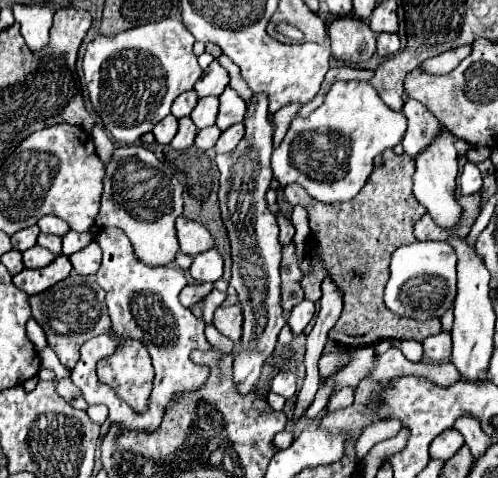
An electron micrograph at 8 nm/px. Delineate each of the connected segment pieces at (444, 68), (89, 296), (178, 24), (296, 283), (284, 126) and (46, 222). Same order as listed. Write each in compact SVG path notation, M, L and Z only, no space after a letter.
M460 46L460 48L454 48L454 50L448 50L436 58L428 58L426 62L422 62L422 68L426 68L428 72L436 72L436 74L442 74L442 72L450 72L454 70L456 64L460 64L460 60L464 60L468 54L470 54L472 46Z
M72 272L62 282L30 298L34 320L44 328L48 346L54 348L54 352L58 354L60 362L66 368L76 366L80 346L86 340L98 334L110 334L112 326L110 326L110 316L106 310L104 294L106 294L104 288L94 280L94 276L78 276Z
M166 18L164 22L144 24L132 30L126 30L114 38L96 36L84 56L84 76L90 90L90 100L94 110L100 114L106 130L118 144L136 144L142 134L152 132L152 128L170 114L172 102L182 94L194 88L196 80L202 76L198 58L192 52L194 38L184 28L182 20Z
M290 242L284 246L282 252L282 306L284 310L292 310L294 304L304 300L304 290L300 286L300 268L298 268L298 258L296 258L296 246Z
M292 103L282 107L272 116L275 131L273 135L273 146L277 148L280 142L283 140L292 119L297 115L297 112L301 108L299 103Z
M44 216L44 218L40 218L38 220L38 228L42 232L46 232L46 234L56 234L56 236L64 236L70 230L70 226L64 220L60 220L58 216Z

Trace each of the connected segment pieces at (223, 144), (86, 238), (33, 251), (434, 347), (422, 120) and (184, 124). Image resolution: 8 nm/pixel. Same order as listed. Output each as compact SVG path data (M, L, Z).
M234 124L226 132L222 132L222 136L218 138L218 142L214 146L216 154L226 154L226 152L234 150L236 144L242 140L242 136L244 136L244 124Z
M70 230L70 232L68 232L64 238L62 238L62 254L64 254L64 256L70 256L70 254L74 254L74 252L82 250L84 246L88 246L90 242L92 242L90 232L78 234L78 232Z
M32 246L30 250L26 250L24 252L24 266L26 268L44 268L44 266L48 266L52 260L54 260L56 256L52 254L52 252L48 252L48 250L44 250L42 246Z
M448 332L428 336L422 344L424 344L424 360L426 362L444 362L450 358L452 340L450 340Z
M412 98L406 100L402 110L408 118L408 130L402 140L404 154L408 154L410 158L416 160L416 154L420 154L420 150L424 150L432 144L436 134L442 132L444 124L432 112L428 112L420 102L416 102Z
M180 118L178 120L178 134L170 142L170 146L174 150L184 150L184 148L192 146L194 138L196 138L196 132L198 132L198 128L194 126L194 122L190 118Z

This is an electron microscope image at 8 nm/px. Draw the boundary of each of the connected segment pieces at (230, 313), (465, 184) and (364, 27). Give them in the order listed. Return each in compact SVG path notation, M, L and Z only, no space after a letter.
M220 306L214 312L214 326L220 334L224 334L226 338L230 338L232 342L238 342L242 338L242 308L236 306Z
M466 162L460 176L460 188L462 188L462 194L474 194L482 188L482 174L474 162Z
M352 16L336 18L328 26L328 38L332 56L346 64L366 62L376 52L376 34L364 20Z

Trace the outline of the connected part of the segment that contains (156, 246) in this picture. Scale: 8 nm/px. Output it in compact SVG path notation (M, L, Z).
M116 146L106 164L104 194L96 226L122 228L130 238L136 256L150 266L166 266L174 262L178 252L178 238L174 220L182 214L182 184L172 170L162 164L144 146Z

